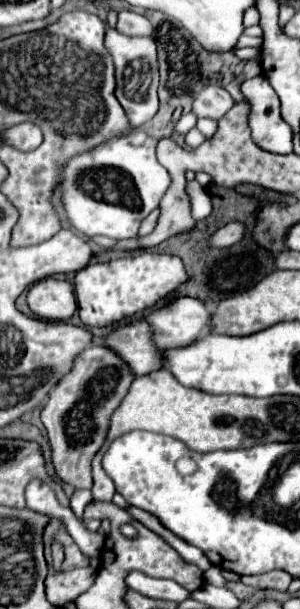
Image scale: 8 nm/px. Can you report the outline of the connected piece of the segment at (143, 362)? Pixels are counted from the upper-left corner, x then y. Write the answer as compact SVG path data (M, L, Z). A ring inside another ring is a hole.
M146 322L118 326L100 338L98 344L108 346L118 358L124 358L134 374L148 374L160 368L160 348L150 340Z

